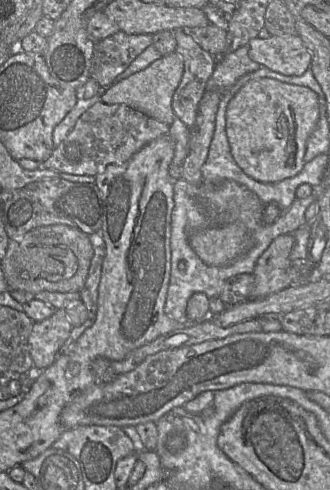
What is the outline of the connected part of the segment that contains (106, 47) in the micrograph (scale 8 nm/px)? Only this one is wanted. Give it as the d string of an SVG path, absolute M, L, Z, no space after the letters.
M118 31L95 43L90 78L95 80L102 89L107 89L114 84L115 79L123 73L129 65L150 45L152 35L128 34Z

